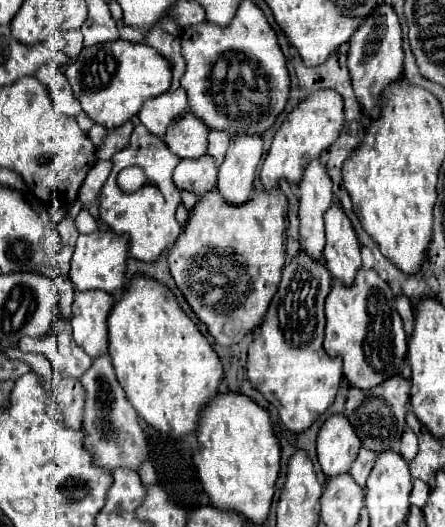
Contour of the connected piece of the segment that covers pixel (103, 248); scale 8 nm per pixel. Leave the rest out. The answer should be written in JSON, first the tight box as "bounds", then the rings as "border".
{"bounds":[71,230,129,292],"border":[[[97,230],[93,234],[81,234],[75,244],[71,258],[71,280],[77,290],[103,290],[103,292],[121,292],[125,280],[125,262],[127,262],[129,238],[125,234],[115,234],[111,230]]]}

